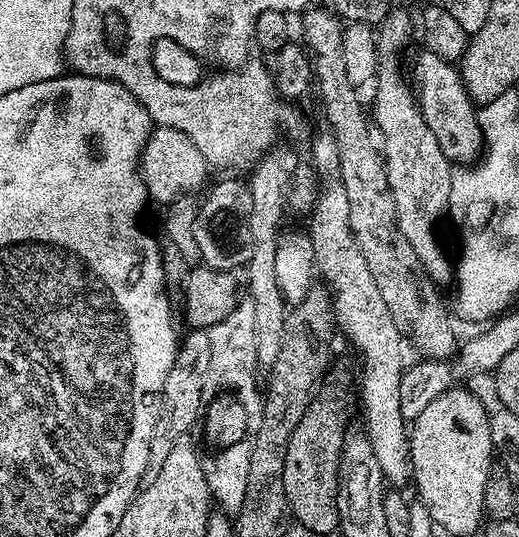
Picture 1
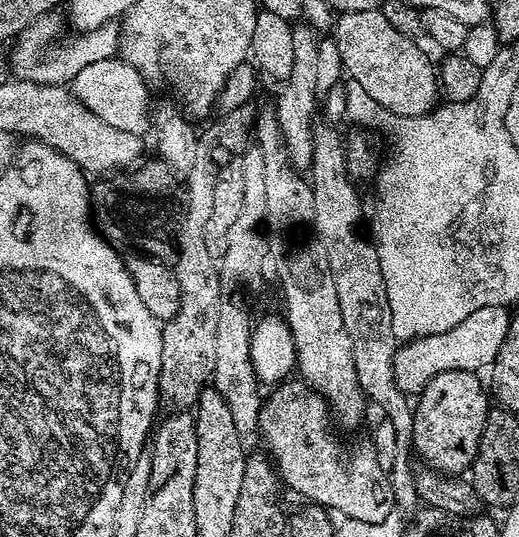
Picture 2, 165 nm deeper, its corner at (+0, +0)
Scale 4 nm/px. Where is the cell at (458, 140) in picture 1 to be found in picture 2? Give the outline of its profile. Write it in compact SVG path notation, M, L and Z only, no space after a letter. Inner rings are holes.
M380 10L339 13L334 20L334 39L343 71L352 75L351 83L366 90L378 106L399 116L424 116L437 107L437 69L417 41L394 30Z

